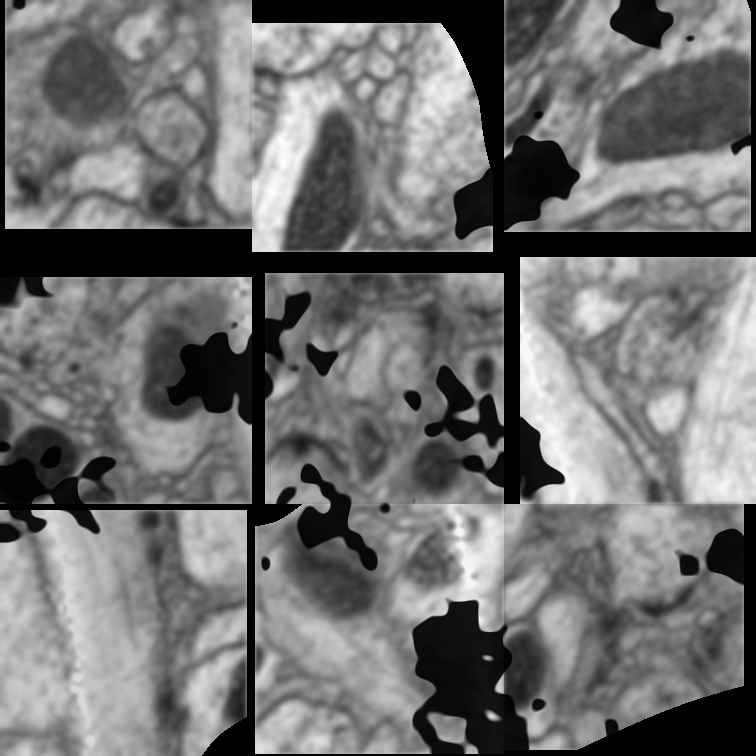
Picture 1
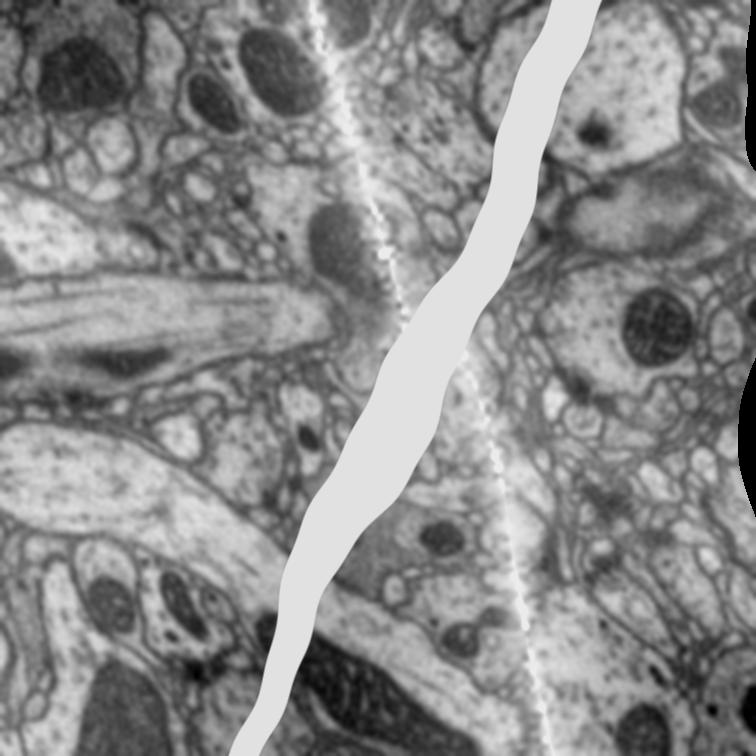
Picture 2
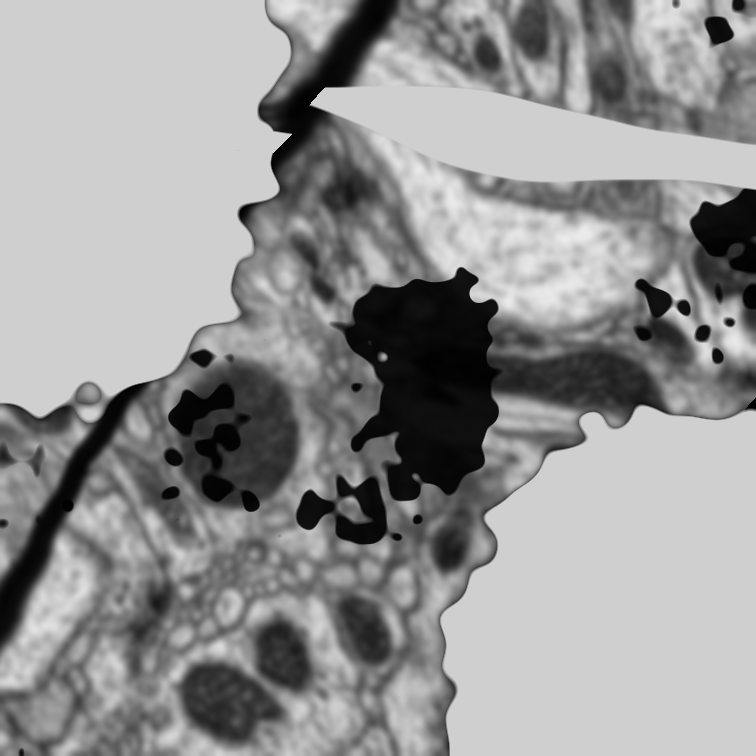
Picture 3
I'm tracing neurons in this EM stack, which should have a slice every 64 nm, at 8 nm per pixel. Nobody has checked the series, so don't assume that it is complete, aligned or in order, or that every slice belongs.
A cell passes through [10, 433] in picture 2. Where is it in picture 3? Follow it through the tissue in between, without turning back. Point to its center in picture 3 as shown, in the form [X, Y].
[555, 272]

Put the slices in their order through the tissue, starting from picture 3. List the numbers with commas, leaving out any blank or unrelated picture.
3, 2, 1

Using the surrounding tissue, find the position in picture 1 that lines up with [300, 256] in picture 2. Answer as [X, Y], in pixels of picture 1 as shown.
[213, 420]

